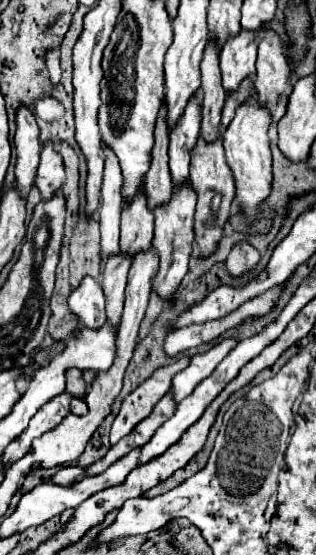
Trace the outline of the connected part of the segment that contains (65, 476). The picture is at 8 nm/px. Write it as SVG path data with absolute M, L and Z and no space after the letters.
M63 467L57 471L57 475L51 479L55 485L73 485L77 477L83 477L83 467Z

